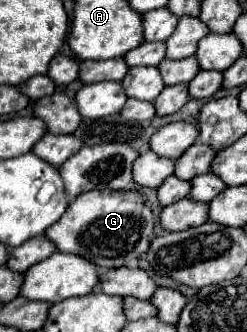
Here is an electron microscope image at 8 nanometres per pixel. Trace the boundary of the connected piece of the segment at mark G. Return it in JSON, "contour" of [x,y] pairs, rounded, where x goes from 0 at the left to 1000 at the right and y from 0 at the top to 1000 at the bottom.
{"contour":[[[409,569],[304,593],[271,623],[271,648],[255,648],[223,684],[198,684],[182,714],[206,720],[206,732],[223,732],[231,756],[247,762],[320,768],[409,810],[457,810],[547,786],[603,750],[619,678],[628,660],[611,630],[603,617],[579,630],[579,593],[563,581]]]}

